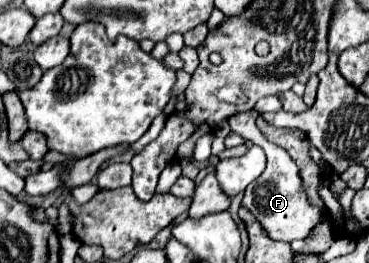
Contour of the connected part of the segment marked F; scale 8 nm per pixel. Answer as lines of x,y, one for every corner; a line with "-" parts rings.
246,111
246,113
236,113
232,119
230,119
230,129
238,135
242,135
244,139
252,139
254,145
262,147
266,157
268,157
268,165
264,169
264,173
252,181
252,185
248,185
248,189
244,191
244,201
242,205
248,207
248,209
254,209
254,217
262,223
262,227
272,235
272,239
278,239
278,241
292,241
292,239
304,239
308,237
310,229
316,227
320,221
322,221
322,215
320,215
320,209
312,207
302,191
302,185
300,185
300,175
298,175
298,167
294,165
294,161
290,159
290,155
270,143
262,133
260,129
256,127
256,119
258,119
258,111

